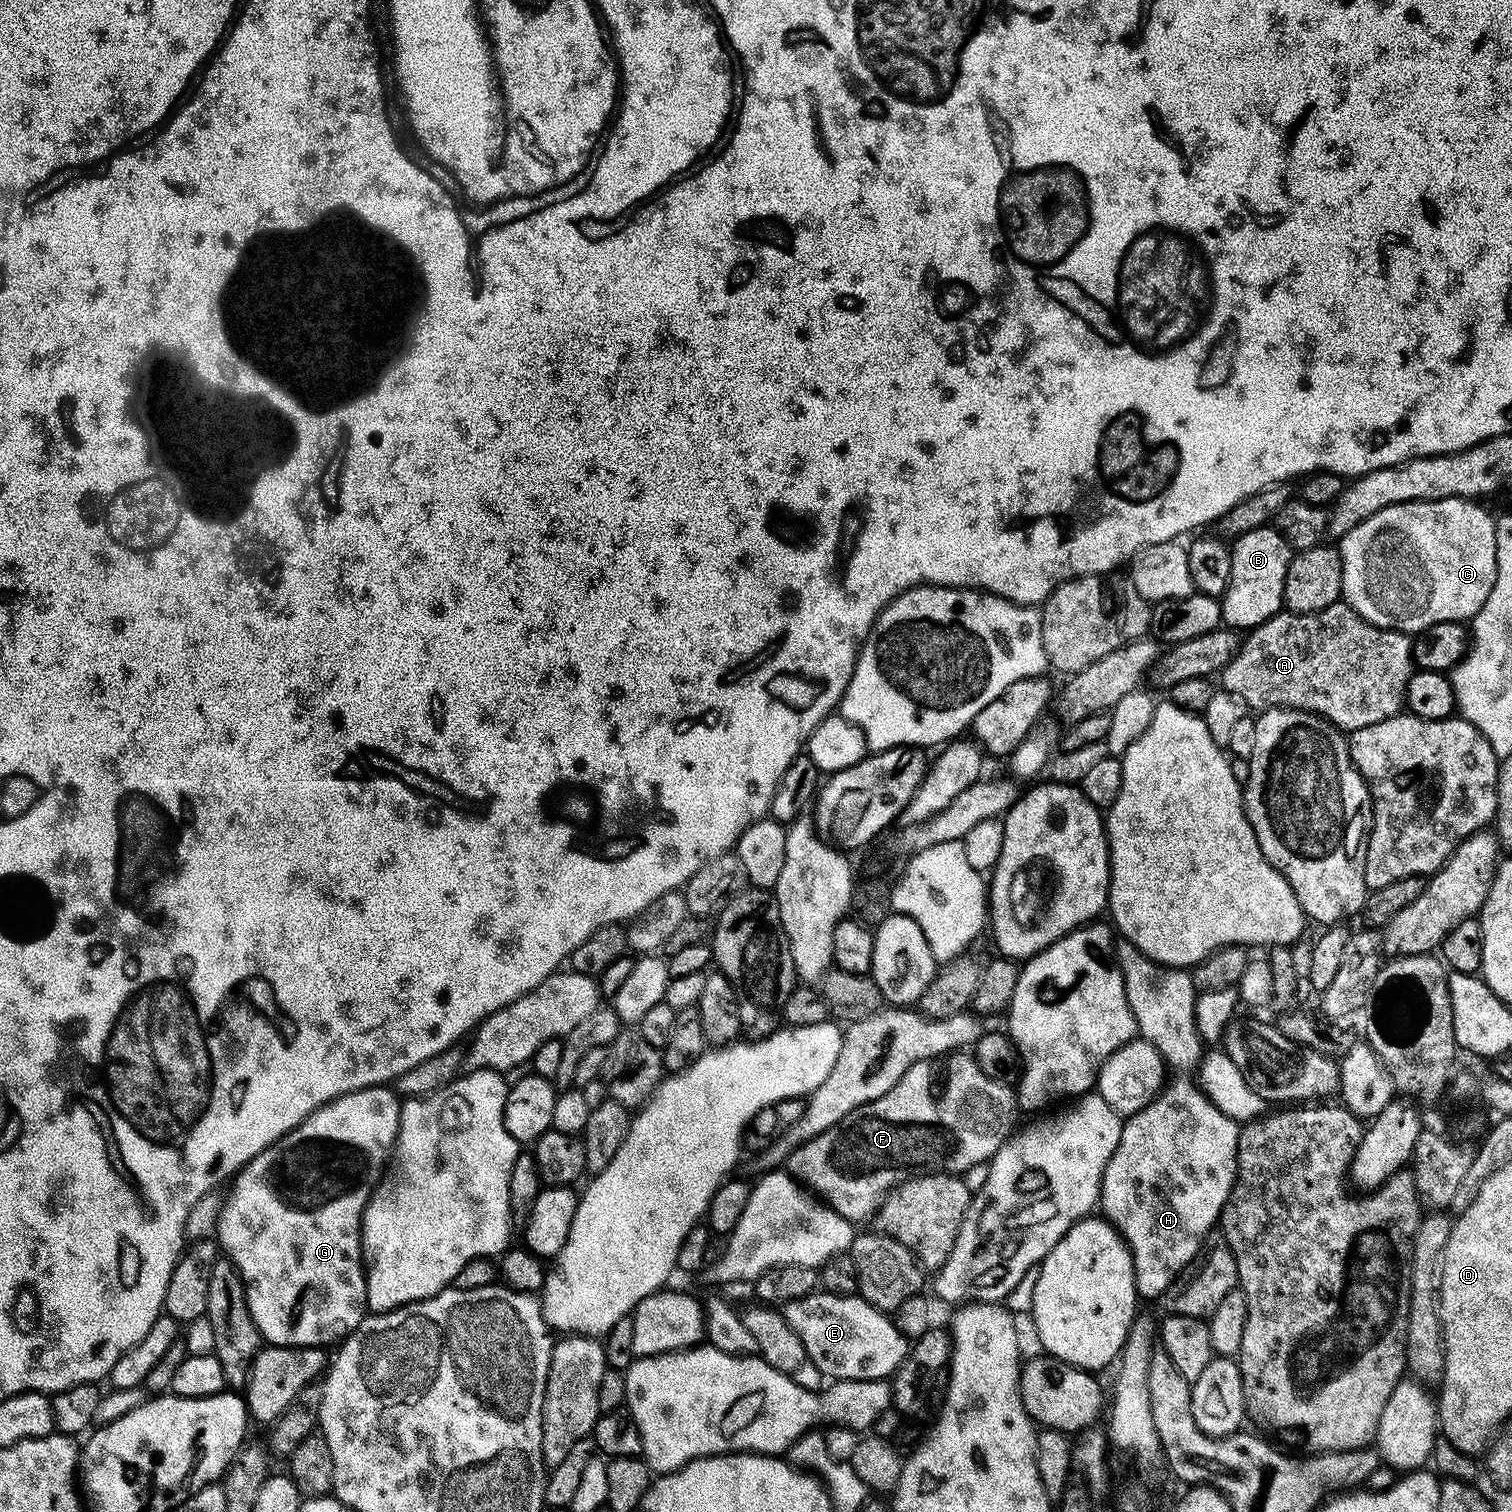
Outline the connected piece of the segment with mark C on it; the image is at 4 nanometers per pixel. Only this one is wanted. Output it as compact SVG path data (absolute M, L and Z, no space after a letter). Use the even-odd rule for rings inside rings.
M1446 498L1445 500L1418 500L1411 504L1395 504L1383 507L1365 522L1354 526L1344 536L1339 537L1338 547L1342 558L1342 590L1343 601L1351 605L1364 620L1377 624L1380 628L1391 628L1397 632L1415 634L1428 628L1431 624L1458 620L1471 621L1472 617L1482 610L1482 602L1490 598L1490 590L1494 586L1496 577L1496 547L1494 546L1494 526L1496 525L1493 513L1483 508L1483 503L1476 500L1463 500L1462 498Z

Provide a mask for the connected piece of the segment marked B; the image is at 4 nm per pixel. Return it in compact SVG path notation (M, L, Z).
M1265 526L1237 536L1230 548L1232 565L1228 589L1220 606L1223 623L1233 630L1251 630L1284 608L1284 583L1294 549L1275 527Z

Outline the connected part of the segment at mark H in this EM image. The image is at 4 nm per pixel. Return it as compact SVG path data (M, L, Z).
M1184 1076L1169 1079L1160 1095L1123 1121L1117 1149L1101 1178L1098 1204L1104 1207L1103 1219L1120 1231L1132 1252L1136 1291L1141 1297L1163 1297L1179 1272L1198 1254L1205 1236L1217 1227L1236 1181L1239 1133L1237 1121L1231 1120L1219 1103L1212 1104L1211 1098Z

